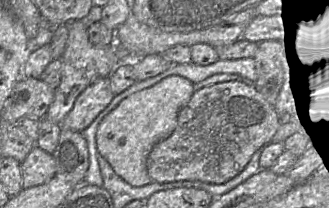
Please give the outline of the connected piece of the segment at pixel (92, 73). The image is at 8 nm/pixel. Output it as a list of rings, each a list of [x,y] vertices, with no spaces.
[[[74,20],[68,22],[67,26],[67,45],[60,58],[63,63],[63,75],[60,85],[55,89],[54,102],[45,117],[57,123],[62,123],[73,109],[76,99],[90,84],[100,78],[110,77],[115,68],[122,62],[122,52],[115,44],[97,47],[89,41],[86,20]]]

